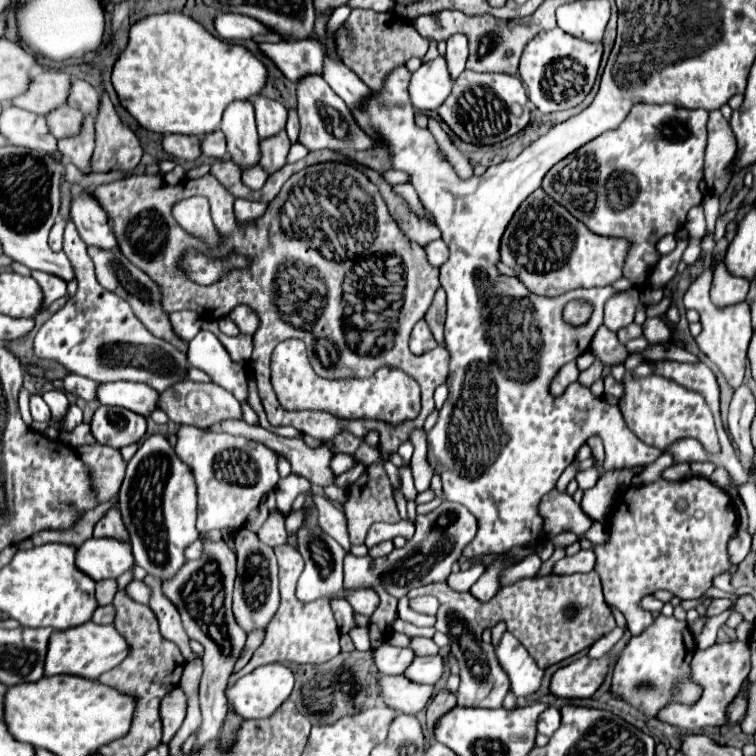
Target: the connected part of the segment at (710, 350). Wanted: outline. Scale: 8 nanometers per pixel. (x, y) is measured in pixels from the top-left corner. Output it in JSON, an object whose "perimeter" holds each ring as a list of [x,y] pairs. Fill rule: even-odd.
{"perimeter":[[[716,265],[708,268],[686,292],[684,296],[684,306],[686,311],[690,308],[700,312],[700,322],[702,322],[702,334],[696,338],[700,350],[720,368],[720,372],[726,376],[728,384],[732,388],[738,388],[744,378],[744,368],[746,368],[746,350],[752,338],[752,322],[750,322],[750,308],[746,302],[716,308],[710,300],[710,288]]]}

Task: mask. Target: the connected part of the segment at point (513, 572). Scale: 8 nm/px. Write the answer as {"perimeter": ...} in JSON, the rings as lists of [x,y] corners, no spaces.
{"perimeter":[[[530,554],[526,560],[522,560],[520,564],[512,566],[512,568],[508,568],[508,570],[504,572],[504,576],[502,576],[502,586],[510,584],[510,582],[514,582],[514,580],[520,580],[520,578],[532,578],[532,576],[536,576],[538,570],[540,570],[540,566],[542,566],[542,560],[538,558],[538,554]]]}

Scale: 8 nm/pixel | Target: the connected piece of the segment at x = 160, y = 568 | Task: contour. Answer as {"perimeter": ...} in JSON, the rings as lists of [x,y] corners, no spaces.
{"perimeter":[[[162,434],[148,436],[144,444],[138,448],[138,452],[132,456],[132,460],[128,462],[126,478],[120,488],[120,512],[126,530],[130,532],[130,544],[136,564],[142,566],[150,576],[160,578],[162,582],[172,578],[178,572],[178,568],[186,562],[184,548],[198,539],[199,532],[196,529],[197,493],[192,468],[188,468],[188,464],[184,464],[176,456],[166,436]]]}

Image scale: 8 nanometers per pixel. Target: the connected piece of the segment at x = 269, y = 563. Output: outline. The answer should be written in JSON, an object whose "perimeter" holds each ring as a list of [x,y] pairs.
{"perimeter":[[[242,528],[236,532],[236,554],[238,554],[238,576],[234,584],[234,616],[238,624],[250,632],[254,628],[266,628],[278,610],[278,566],[274,550],[264,544],[258,534]]]}

